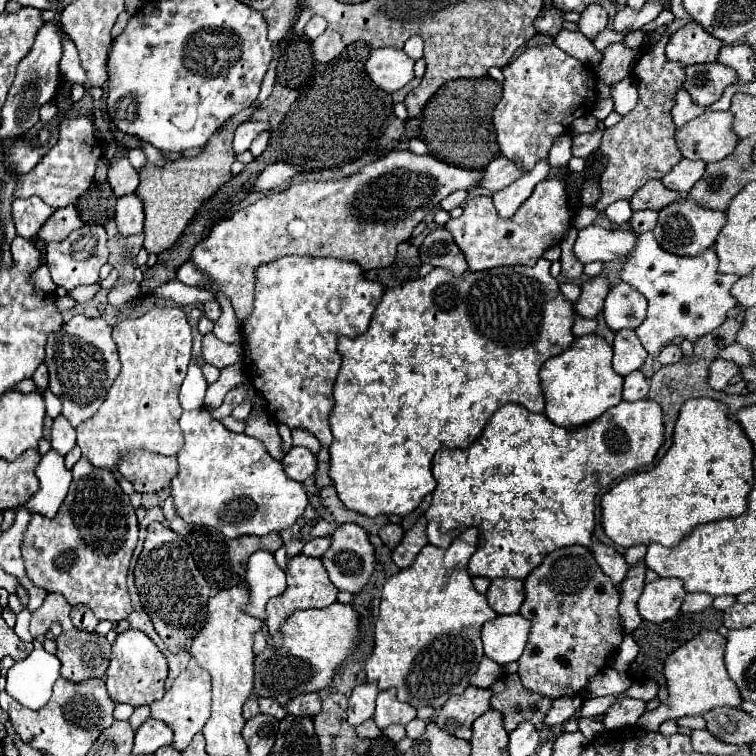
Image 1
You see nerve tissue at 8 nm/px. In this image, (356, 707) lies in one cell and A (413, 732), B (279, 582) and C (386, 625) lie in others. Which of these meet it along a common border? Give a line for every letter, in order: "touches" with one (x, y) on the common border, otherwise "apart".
A: apart
B: apart
C: touches (376, 684)

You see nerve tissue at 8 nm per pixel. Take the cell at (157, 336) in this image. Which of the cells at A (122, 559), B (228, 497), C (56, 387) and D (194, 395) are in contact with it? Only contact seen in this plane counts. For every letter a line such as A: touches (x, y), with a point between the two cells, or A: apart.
A: touches (96, 465)
B: touches (182, 432)
C: touches (112, 383)
D: touches (178, 392)

